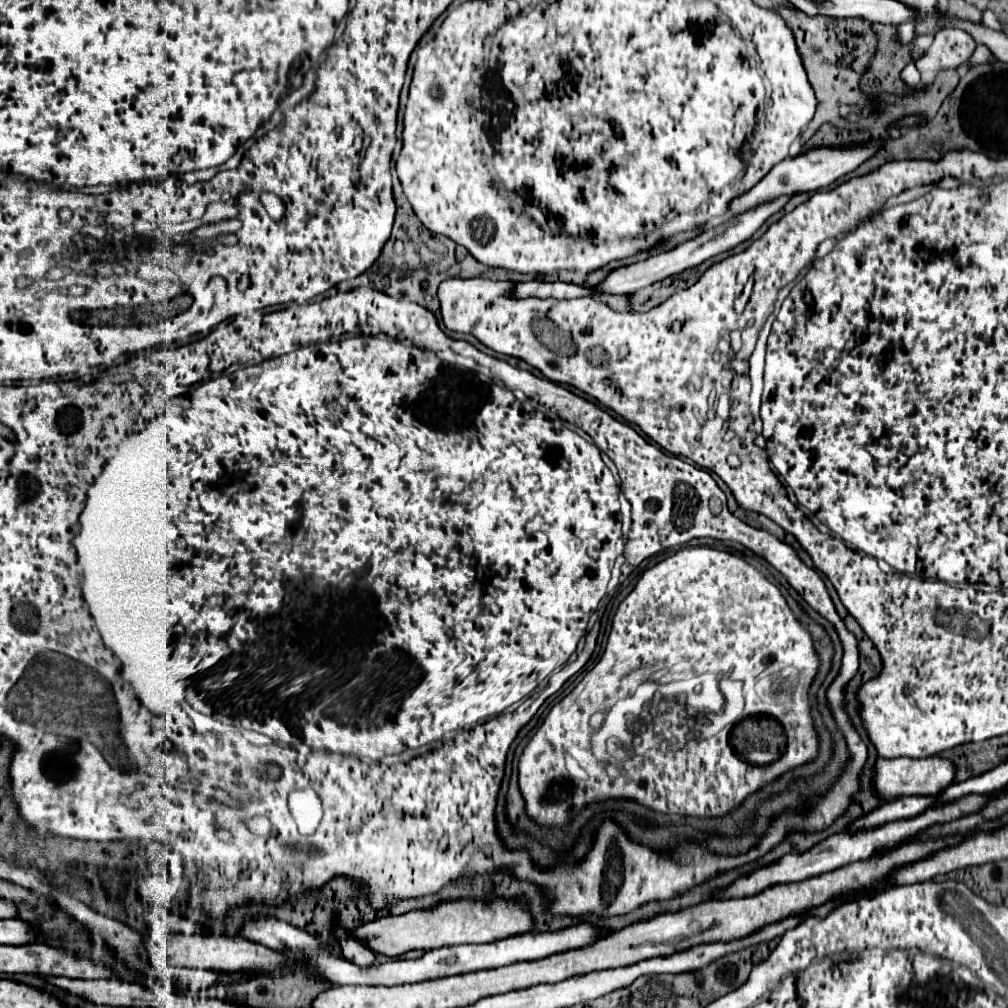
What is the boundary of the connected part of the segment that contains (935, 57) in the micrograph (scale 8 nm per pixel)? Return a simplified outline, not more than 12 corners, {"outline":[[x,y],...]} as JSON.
{"outline":[[960,28],[936,32],[916,62],[922,78],[988,64],[990,48],[976,48]]}

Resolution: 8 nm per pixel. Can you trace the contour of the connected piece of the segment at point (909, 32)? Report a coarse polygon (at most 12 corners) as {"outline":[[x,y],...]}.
{"outline":[[914,22],[898,24],[896,40],[910,44],[914,40]]}

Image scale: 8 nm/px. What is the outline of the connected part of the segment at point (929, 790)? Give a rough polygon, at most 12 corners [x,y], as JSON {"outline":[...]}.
{"outline":[[938,756],[876,760],[880,798],[934,796],[952,784]]}

